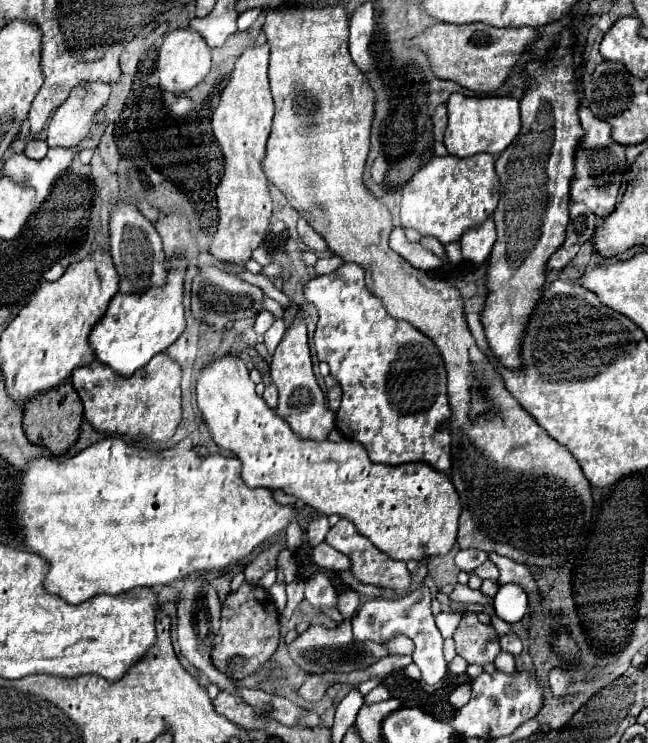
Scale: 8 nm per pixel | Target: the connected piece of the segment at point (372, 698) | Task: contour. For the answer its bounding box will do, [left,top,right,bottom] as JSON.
[363,686,389,704]

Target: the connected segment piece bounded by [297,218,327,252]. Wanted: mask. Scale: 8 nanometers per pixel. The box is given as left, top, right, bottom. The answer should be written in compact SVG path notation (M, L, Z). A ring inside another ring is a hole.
M299 218L297 232L299 232L301 242L303 242L307 248L311 248L311 250L315 250L315 252L325 252L325 250L327 250L325 240L323 240L323 238L321 238L321 236L319 236L303 218Z

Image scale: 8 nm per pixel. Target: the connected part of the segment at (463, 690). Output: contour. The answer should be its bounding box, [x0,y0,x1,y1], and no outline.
[449,684,471,708]

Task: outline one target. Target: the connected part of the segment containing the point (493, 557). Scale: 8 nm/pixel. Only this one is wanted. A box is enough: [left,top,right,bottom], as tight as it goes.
[489,552,541,608]

